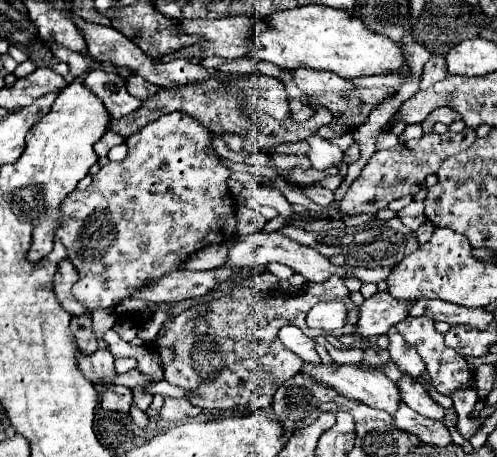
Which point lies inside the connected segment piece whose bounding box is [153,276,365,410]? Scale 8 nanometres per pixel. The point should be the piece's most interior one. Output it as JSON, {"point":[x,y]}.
{"point":[226,351]}

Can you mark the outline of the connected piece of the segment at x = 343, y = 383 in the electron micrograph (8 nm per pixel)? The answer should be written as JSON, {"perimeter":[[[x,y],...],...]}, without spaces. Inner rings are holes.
{"perimeter":[[[303,364],[303,372],[313,376],[315,380],[337,388],[343,396],[355,398],[371,408],[385,410],[395,414],[397,406],[401,404],[399,388],[393,380],[389,380],[383,372],[363,372],[355,364]]]}

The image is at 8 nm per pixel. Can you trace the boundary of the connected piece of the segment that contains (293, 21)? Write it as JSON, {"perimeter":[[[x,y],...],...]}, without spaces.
{"perimeter":[[[317,4],[297,6],[293,10],[277,12],[265,18],[273,30],[259,34],[253,42],[261,44],[261,48],[251,52],[259,60],[271,62],[285,70],[295,68],[313,68],[313,70],[329,70],[339,74],[341,78],[357,78],[357,76],[375,76],[375,74],[393,74],[399,72],[405,64],[403,50],[397,42],[393,42],[385,34],[377,34],[369,30],[361,18],[341,12],[335,8],[325,8]]]}

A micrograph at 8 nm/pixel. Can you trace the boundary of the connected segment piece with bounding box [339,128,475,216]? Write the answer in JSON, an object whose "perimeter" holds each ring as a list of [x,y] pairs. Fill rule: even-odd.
{"perimeter":[[[465,128],[459,134],[449,130],[441,136],[431,134],[431,136],[423,136],[419,140],[409,140],[409,142],[395,146],[395,148],[389,148],[389,150],[375,152],[369,158],[367,166],[363,168],[361,176],[349,186],[345,198],[341,200],[339,212],[343,216],[357,216],[357,214],[365,214],[365,212],[375,214],[377,210],[387,208],[387,204],[391,200],[403,198],[407,194],[417,194],[423,188],[425,178],[435,174],[439,170],[439,166],[443,164],[443,160],[457,156],[459,152],[469,148],[473,144],[473,140],[475,140],[475,132]]]}

